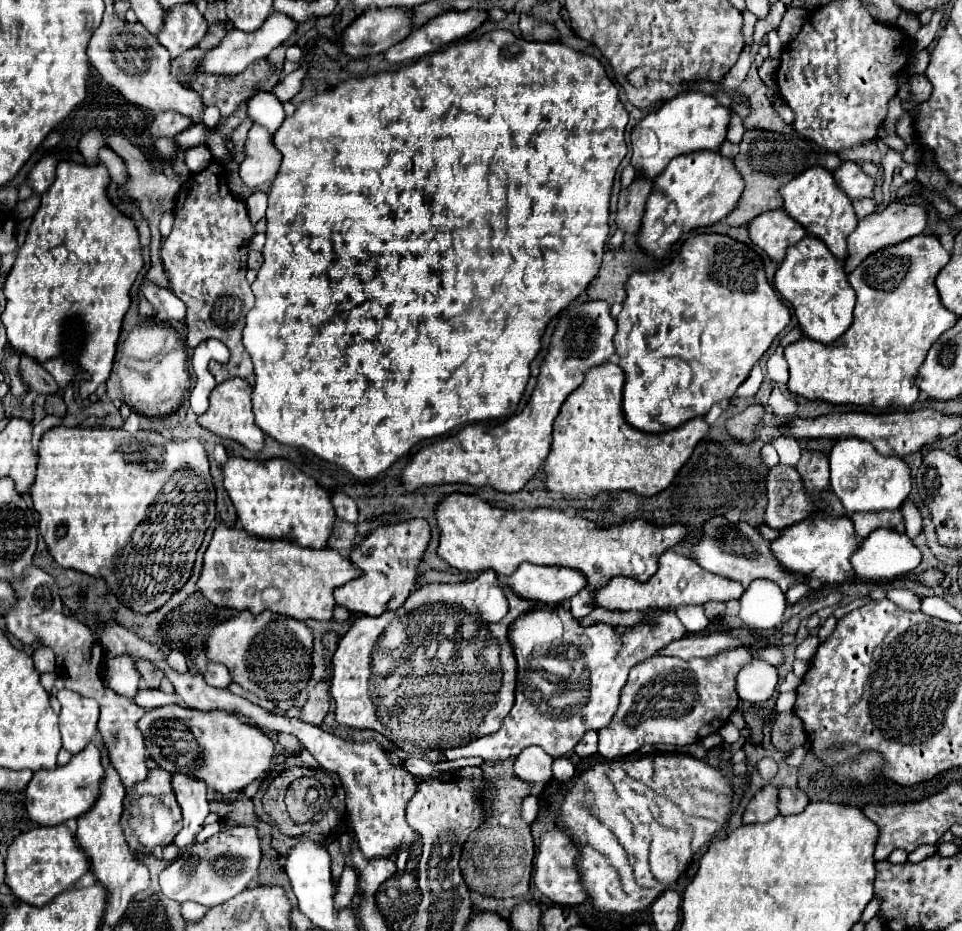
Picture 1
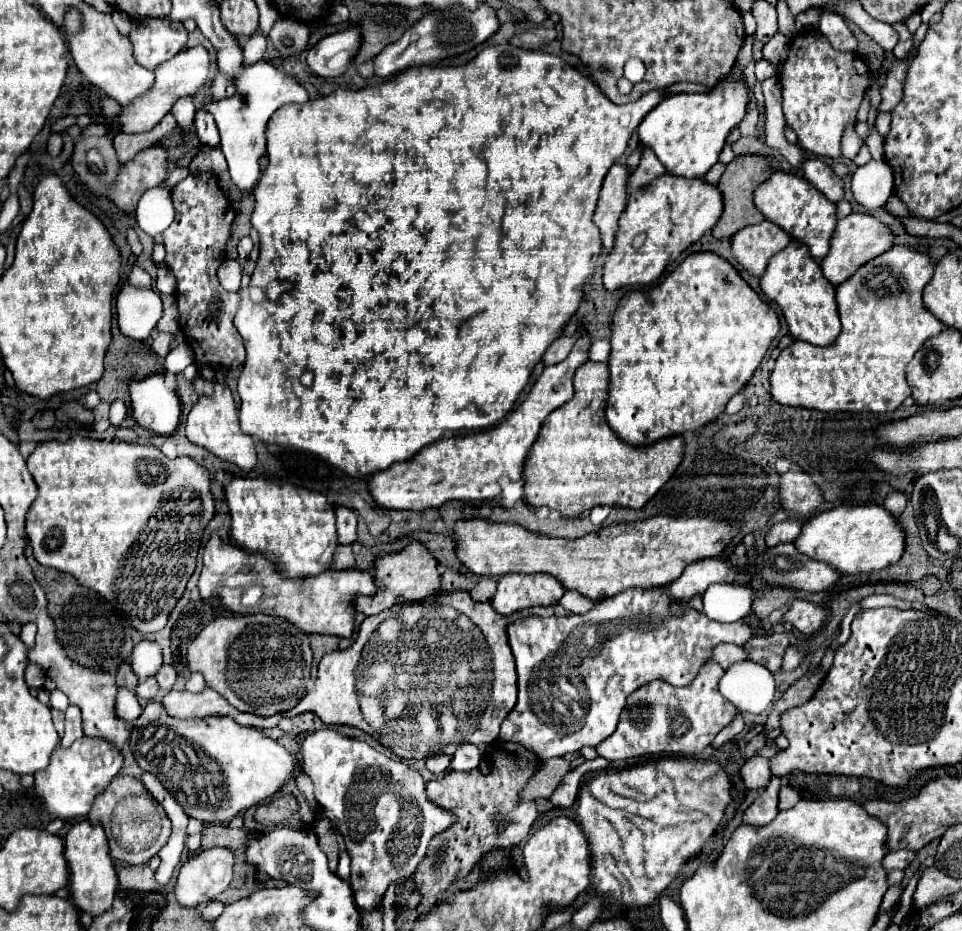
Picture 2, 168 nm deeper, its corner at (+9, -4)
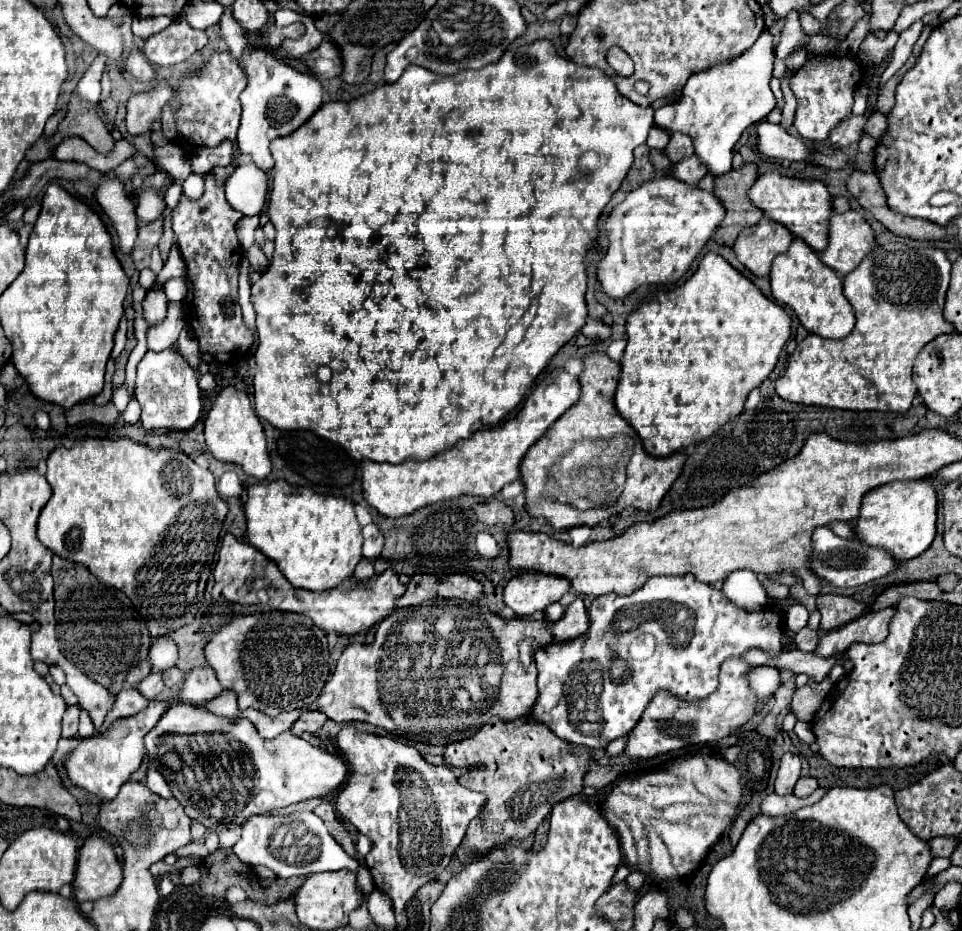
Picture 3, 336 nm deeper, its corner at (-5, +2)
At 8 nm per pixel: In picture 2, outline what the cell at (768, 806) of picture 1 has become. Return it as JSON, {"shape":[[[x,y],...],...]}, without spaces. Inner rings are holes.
{"shape":[[[771,778],[767,788],[761,790],[761,794],[757,796],[757,800],[745,810],[743,814],[743,822],[745,824],[769,824],[775,816],[777,816],[777,794],[779,794],[779,786],[781,780],[779,778]]]}

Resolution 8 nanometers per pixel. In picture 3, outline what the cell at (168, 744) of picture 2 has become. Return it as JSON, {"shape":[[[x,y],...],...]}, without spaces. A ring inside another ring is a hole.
{"shape":[[[179,702],[171,704],[171,708],[161,716],[159,724],[155,724],[155,728],[151,728],[151,732],[145,736],[145,748],[147,758],[165,776],[173,796],[181,802],[191,820],[199,820],[207,828],[215,828],[217,824],[241,826],[255,814],[271,814],[279,808],[309,798],[323,798],[335,792],[347,776],[347,766],[339,756],[329,754],[323,748],[311,746],[309,742],[291,732],[283,732],[273,740],[263,740],[257,734],[255,726],[245,718],[237,722],[225,722],[211,714],[205,706],[199,708],[193,704]],[[225,740],[235,740],[241,746],[223,746]],[[247,766],[251,766],[253,778],[247,776]]]}

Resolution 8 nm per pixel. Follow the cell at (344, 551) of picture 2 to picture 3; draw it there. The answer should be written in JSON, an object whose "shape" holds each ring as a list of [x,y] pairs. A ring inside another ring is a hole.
{"shape":[[[361,558],[359,564],[357,564],[357,568],[355,568],[355,574],[353,576],[355,576],[355,580],[369,580],[373,574],[375,574],[373,562],[367,560],[367,558]]]}

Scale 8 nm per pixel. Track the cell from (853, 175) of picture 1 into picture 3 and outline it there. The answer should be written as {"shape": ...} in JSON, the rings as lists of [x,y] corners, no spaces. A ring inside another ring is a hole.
{"shape":[[[761,122],[757,128],[757,150],[767,158],[787,158],[797,162],[807,162],[813,156],[801,138],[791,136],[779,124],[771,122]]]}

